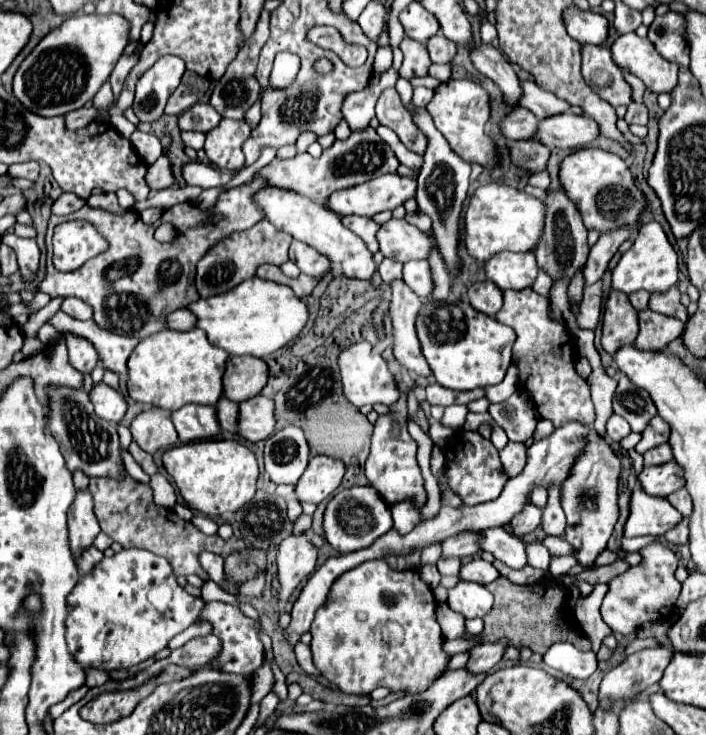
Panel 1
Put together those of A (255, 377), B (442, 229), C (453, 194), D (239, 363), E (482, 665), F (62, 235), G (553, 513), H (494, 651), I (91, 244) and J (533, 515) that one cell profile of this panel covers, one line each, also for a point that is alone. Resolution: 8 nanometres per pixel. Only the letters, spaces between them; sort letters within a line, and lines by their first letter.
A D
B C
E H
F I
G
J

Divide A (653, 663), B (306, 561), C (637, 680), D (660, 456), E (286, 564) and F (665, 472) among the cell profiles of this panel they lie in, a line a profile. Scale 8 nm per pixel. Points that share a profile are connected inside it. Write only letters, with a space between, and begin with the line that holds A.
A C
B E
D
F

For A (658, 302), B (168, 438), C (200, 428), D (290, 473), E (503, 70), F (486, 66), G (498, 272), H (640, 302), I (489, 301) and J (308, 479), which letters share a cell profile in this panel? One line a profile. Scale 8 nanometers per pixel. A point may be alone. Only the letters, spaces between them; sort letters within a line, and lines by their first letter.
A
B
C
D
E F
G
H
I
J

